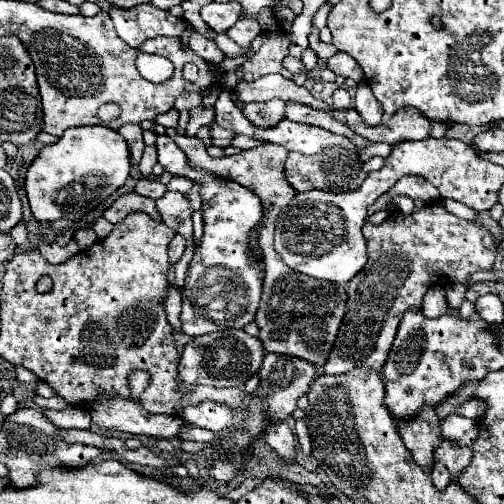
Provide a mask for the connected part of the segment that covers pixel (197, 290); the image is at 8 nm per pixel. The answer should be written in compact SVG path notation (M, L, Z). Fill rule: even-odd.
M157 135L155 147L159 153L159 163L167 171L171 171L173 175L189 177L203 185L201 211L205 227L201 243L195 249L195 255L189 263L185 287L181 291L181 329L189 337L197 337L219 329L241 329L243 325L253 321L261 299L263 277L259 277L259 269L251 269L247 261L247 233L251 233L251 227L255 227L259 223L259 217L263 217L261 201L245 185L217 177L207 171L191 169L187 165L185 153L179 149L179 145L175 145L175 141L169 135Z

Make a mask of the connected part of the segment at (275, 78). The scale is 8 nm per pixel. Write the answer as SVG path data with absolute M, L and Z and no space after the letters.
M267 75L253 83L241 81L233 87L233 95L241 103L281 99L281 101L305 101L305 105L311 105L311 107L331 109L327 103L317 101L305 87L299 87L293 79L287 79L283 75Z

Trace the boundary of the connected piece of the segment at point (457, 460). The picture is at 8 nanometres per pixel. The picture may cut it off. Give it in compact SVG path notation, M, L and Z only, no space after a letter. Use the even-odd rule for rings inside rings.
M441 441L441 445L433 451L433 457L441 463L445 463L445 467L459 477L459 473L467 467L467 463L471 461L471 449L469 447L457 447L451 445L449 441Z

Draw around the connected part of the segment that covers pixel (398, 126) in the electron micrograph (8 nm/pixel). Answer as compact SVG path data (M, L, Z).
M401 107L387 125L377 125L377 127L369 127L363 125L363 121L359 121L359 113L355 113L355 109L347 109L347 127L351 131L355 131L357 135L361 135L363 139L377 143L389 143L395 145L399 141L421 141L421 139L429 139L431 135L431 127L433 127L433 119L425 117L423 113L419 113L415 107Z

